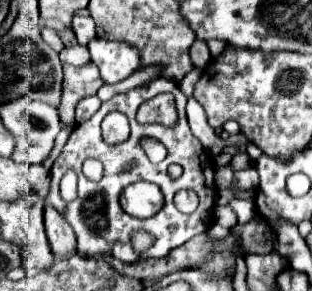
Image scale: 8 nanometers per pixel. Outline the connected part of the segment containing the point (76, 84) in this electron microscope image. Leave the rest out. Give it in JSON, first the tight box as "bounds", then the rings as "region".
{"bounds":[58,64,104,126],"region":[[[64,64],[64,82],[62,82],[62,100],[58,110],[58,116],[62,120],[62,126],[74,126],[74,108],[78,100],[86,96],[94,96],[100,86],[104,86],[104,80],[100,78],[96,64],[86,64],[82,68]]]}

